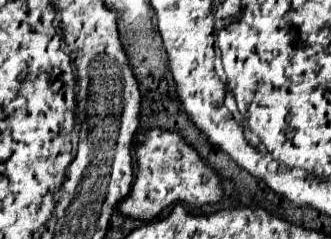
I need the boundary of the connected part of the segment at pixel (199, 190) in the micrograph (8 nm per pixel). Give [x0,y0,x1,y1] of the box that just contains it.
[120,130,222,220]

